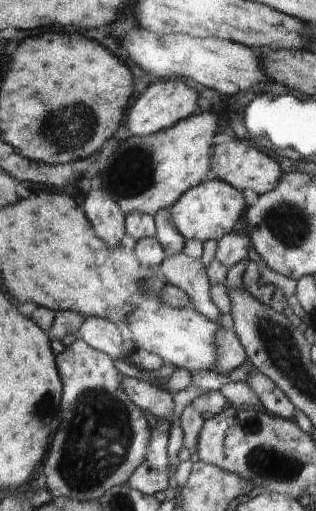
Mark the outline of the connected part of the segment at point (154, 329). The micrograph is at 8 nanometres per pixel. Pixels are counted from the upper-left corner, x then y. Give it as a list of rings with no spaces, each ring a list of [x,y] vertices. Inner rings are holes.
[[[161,306],[154,312],[134,310],[125,322],[133,334],[132,340],[138,348],[157,354],[165,363],[173,363],[178,368],[197,371],[212,371],[218,361],[218,347],[214,342],[220,333],[220,321],[209,319],[201,312],[189,308]]]

